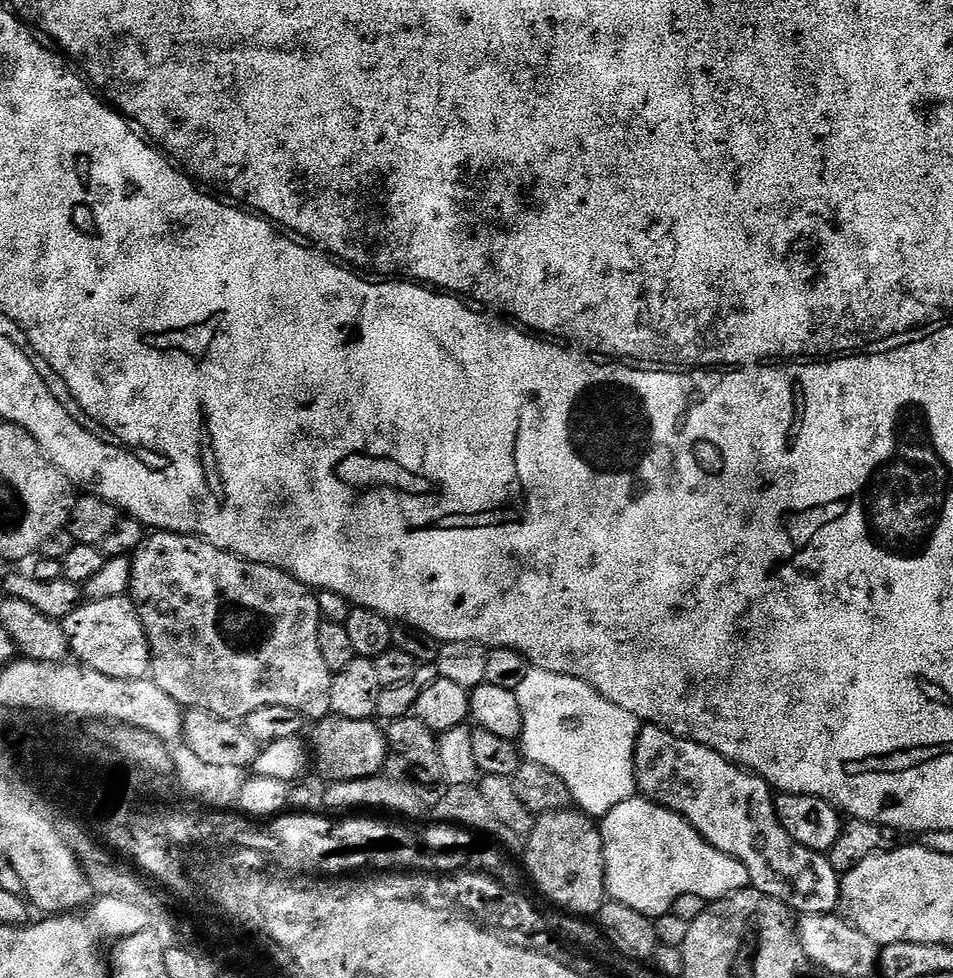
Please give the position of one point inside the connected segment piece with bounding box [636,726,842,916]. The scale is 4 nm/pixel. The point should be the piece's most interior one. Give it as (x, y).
(734, 809)

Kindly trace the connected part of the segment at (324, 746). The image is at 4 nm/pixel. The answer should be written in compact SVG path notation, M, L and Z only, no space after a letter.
M327 715L315 721L310 740L310 756L314 768L325 776L325 781L354 782L362 778L381 775L388 763L388 737L385 729L375 719L359 720Z

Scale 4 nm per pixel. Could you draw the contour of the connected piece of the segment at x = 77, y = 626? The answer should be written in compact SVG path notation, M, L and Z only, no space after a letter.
M128 596L82 602L62 623L71 655L81 665L112 679L143 680L151 673L152 655L146 630Z

